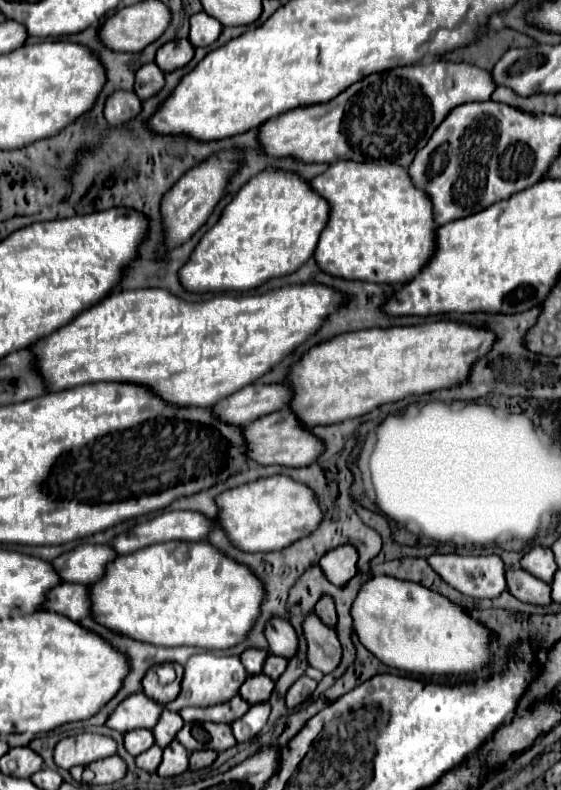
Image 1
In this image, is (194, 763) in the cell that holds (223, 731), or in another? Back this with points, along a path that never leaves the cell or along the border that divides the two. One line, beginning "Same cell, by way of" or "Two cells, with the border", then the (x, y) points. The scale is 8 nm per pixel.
Two cells, with the border (190, 753), (197, 750), (206, 749), (215, 750), (215, 752), (218, 753)

